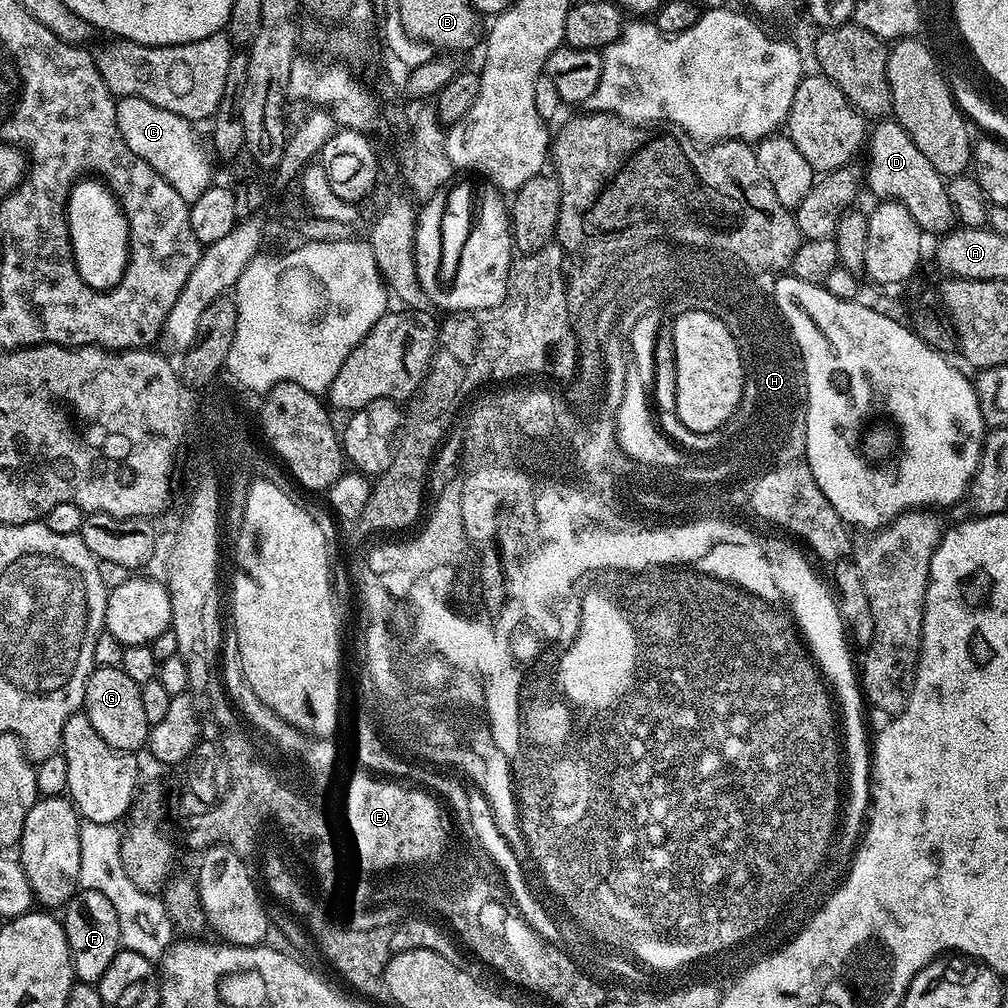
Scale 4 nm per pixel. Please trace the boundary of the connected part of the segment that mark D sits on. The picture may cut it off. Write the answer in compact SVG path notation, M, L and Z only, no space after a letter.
M884 118L879 121L876 129L871 129L870 143L867 145L868 172L866 168L866 184L872 187L876 198L898 199L904 204L910 214L914 214L914 222L918 222L921 233L928 232L933 238L948 235L953 228L957 227L956 211L950 202L950 194L945 177L930 166L930 162L914 146L914 142L906 134L901 124L895 119Z

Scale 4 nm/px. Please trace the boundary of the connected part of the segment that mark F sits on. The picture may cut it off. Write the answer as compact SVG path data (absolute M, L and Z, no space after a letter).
M80 888L64 905L62 923L72 955L73 977L81 984L99 985L102 974L106 974L106 966L110 966L122 950L118 914L114 914L114 906L110 906L109 900L98 894L98 890Z

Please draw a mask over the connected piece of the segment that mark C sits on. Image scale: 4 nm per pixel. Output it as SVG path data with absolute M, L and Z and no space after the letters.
M123 96L117 99L115 122L130 150L156 173L161 174L184 201L189 204L197 201L210 187L210 168L205 154L196 142L191 121L154 106L145 99Z

